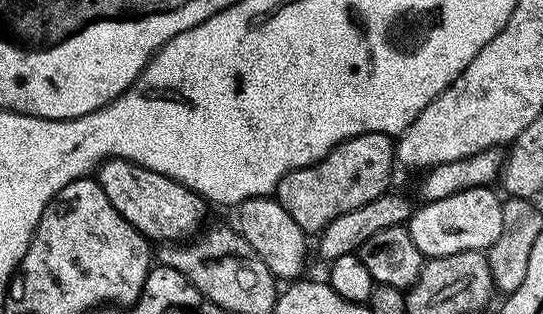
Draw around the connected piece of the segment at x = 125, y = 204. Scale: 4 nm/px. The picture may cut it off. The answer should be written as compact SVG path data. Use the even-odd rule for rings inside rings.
M115 156L98 165L96 179L100 190L108 194L108 202L112 202L112 206L124 214L126 221L151 242L182 242L193 237L203 227L207 201L179 180Z

